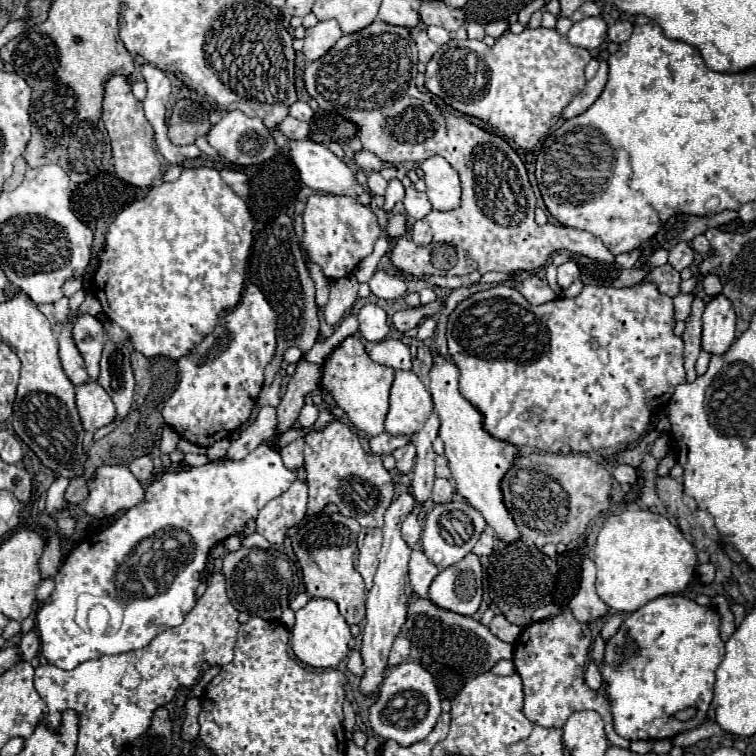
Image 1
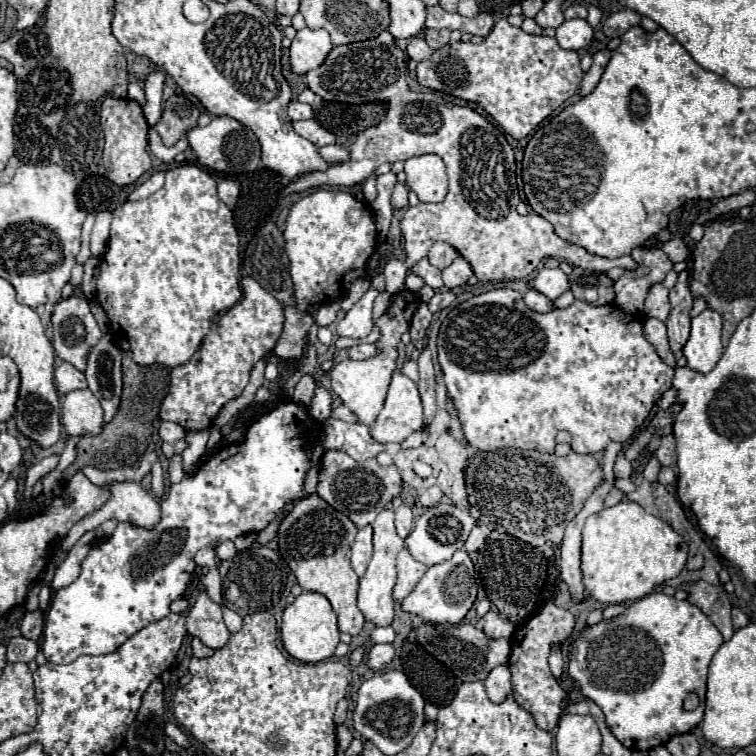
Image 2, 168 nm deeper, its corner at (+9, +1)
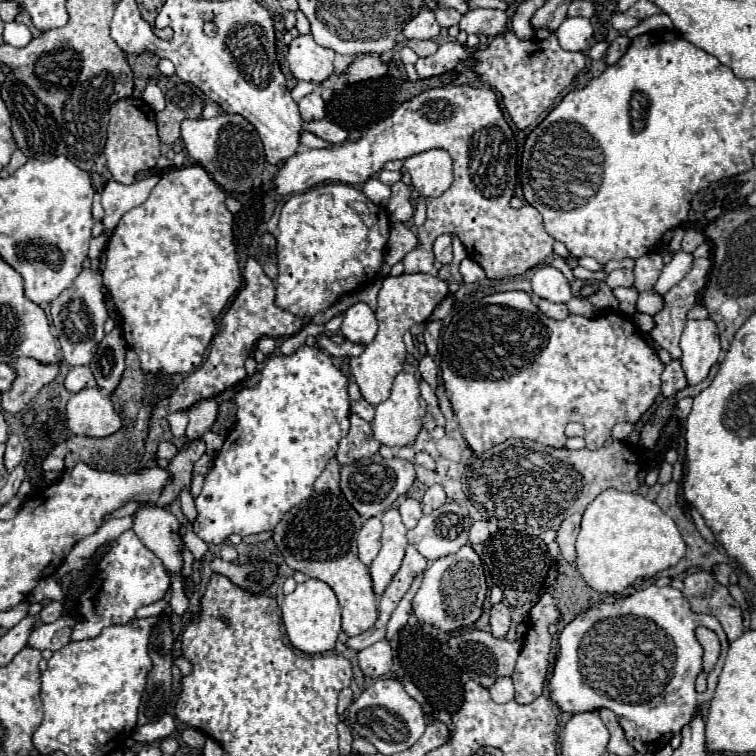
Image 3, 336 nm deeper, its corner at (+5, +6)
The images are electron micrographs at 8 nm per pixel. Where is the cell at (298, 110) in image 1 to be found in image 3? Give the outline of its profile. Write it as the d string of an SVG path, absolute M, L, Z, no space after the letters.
M312 92L300 100L300 114L304 120L318 120L324 118L324 100L320 94Z

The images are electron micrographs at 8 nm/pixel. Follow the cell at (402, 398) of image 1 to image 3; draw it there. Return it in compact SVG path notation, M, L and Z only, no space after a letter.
M400 372L396 376L396 380L394 380L390 398L376 406L376 416L372 420L374 438L380 444L386 444L386 446L406 446L406 444L412 444L414 438L418 436L420 428L422 428L422 418L424 416L426 416L426 402L420 396L416 376L408 374L408 372Z

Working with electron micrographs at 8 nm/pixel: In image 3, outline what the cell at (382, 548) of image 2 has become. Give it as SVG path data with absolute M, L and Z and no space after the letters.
M390 508L382 514L382 550L370 566L374 594L382 596L392 578L396 576L406 550L406 526L402 524L400 512Z

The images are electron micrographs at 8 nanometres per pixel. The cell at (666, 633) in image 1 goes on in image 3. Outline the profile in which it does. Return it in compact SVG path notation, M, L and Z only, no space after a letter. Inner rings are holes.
M648 586L636 590L626 598L620 598L612 604L596 604L590 610L576 616L558 638L560 652L556 656L554 676L550 680L550 698L560 706L562 712L588 712L598 708L610 708L636 752L658 752L664 748L674 734L678 734L686 724L690 724L700 710L702 718L708 716L708 706L714 696L718 674L724 664L728 640L720 622L710 614L696 614L690 610L688 600L680 590L672 586ZM706 626L714 630L720 638L722 652L714 666L714 672L708 674L706 692L698 694L694 690L694 680L702 670L702 646L696 640L694 630Z

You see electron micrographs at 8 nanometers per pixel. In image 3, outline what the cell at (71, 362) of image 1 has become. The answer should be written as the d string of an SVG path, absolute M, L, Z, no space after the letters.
M74 366L64 378L64 388L68 392L80 392L82 388L92 388L92 386L96 386L96 380L88 366Z

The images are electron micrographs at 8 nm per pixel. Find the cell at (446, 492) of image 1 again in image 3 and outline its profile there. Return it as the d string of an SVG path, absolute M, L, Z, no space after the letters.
M434 484L434 486L430 486L430 488L424 492L422 506L424 506L424 512L426 512L426 514L430 514L430 512L434 512L436 508L440 508L444 502L446 502L446 494L444 494L444 488L442 488L440 484Z

